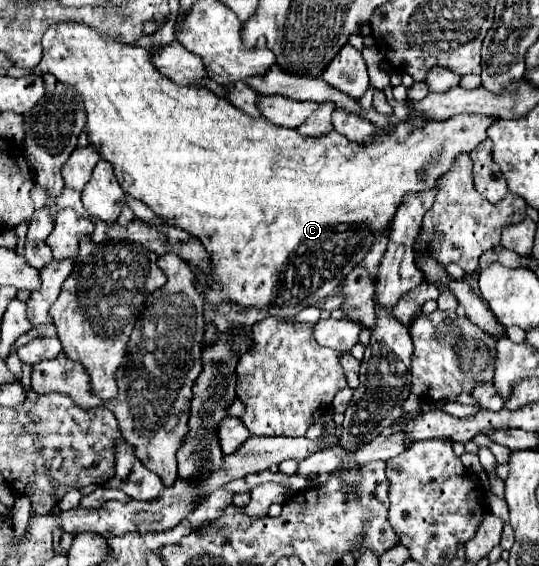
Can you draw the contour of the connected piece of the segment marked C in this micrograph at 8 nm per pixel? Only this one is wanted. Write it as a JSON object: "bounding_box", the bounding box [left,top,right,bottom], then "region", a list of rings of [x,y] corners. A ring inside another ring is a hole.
{"bounding_box":[34,23,498,355],"region":[[[56,23],[52,25],[44,37],[42,37],[42,47],[44,47],[44,55],[38,67],[34,67],[36,75],[44,75],[44,73],[52,73],[58,81],[62,81],[64,85],[74,87],[84,105],[86,105],[86,127],[88,127],[88,137],[90,143],[94,147],[100,149],[102,159],[110,161],[116,173],[116,179],[120,183],[120,187],[132,195],[134,199],[142,201],[146,207],[150,207],[154,211],[156,217],[164,219],[164,221],[172,221],[174,227],[188,231],[192,237],[196,237],[204,249],[210,255],[210,271],[204,275],[196,277],[196,289],[204,295],[204,321],[206,321],[206,333],[204,333],[204,345],[214,345],[218,341],[218,337],[222,333],[228,335],[232,351],[236,355],[244,355],[248,351],[254,349],[254,343],[250,341],[250,327],[266,317],[292,317],[296,313],[300,313],[306,307],[312,305],[320,305],[326,297],[330,297],[338,285],[342,285],[342,281],[352,273],[354,267],[358,267],[364,259],[364,255],[370,251],[370,247],[378,241],[378,237],[384,235],[386,229],[390,229],[390,223],[396,215],[396,209],[402,205],[404,195],[406,193],[422,193],[428,191],[432,185],[436,185],[436,181],[450,171],[450,167],[454,165],[454,159],[460,153],[470,153],[474,151],[488,135],[486,129],[492,125],[494,119],[498,117],[490,117],[490,115],[454,115],[446,121],[432,121],[426,119],[424,115],[418,113],[408,113],[408,117],[404,121],[396,119],[396,115],[390,115],[390,127],[382,129],[376,127],[376,133],[372,135],[372,141],[368,143],[354,143],[348,141],[346,137],[342,137],[338,131],[330,131],[322,137],[306,137],[300,135],[296,129],[286,129],[286,127],[278,127],[272,125],[270,121],[266,121],[264,117],[250,117],[242,111],[238,111],[234,105],[230,105],[226,99],[216,97],[212,91],[196,87],[196,85],[174,85],[168,77],[164,77],[162,73],[158,73],[158,69],[152,65],[150,55],[146,49],[142,47],[132,47],[132,45],[124,45],[124,43],[114,43],[108,41],[104,37],[100,37],[96,33],[96,29],[86,27],[82,23]]]}

